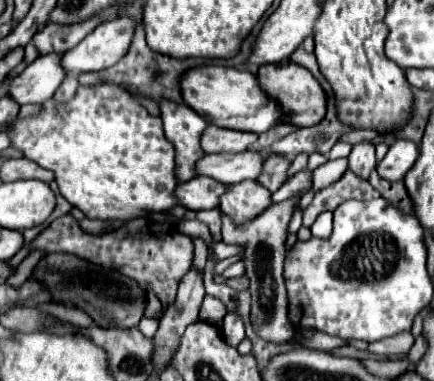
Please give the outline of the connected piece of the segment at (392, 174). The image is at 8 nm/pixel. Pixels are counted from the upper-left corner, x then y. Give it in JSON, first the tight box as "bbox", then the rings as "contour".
{"bbox":[376,139,418,183],"contour":[[[396,139],[390,145],[386,157],[378,163],[376,171],[380,177],[384,177],[390,183],[402,181],[408,169],[414,165],[416,157],[418,157],[418,145],[414,145],[408,139]]]}

